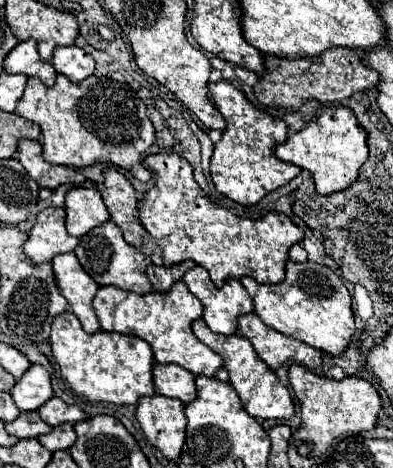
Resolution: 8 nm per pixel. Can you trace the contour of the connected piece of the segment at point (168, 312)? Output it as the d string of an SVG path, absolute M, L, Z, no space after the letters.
M179 280L167 292L149 292L149 294L133 294L129 290L101 286L93 298L93 308L97 312L97 320L105 332L121 332L133 334L149 342L155 362L159 364L179 364L193 372L195 376L215 376L215 372L223 366L221 356L199 342L191 330L191 322L201 318L203 306L197 296L189 292L189 288Z

